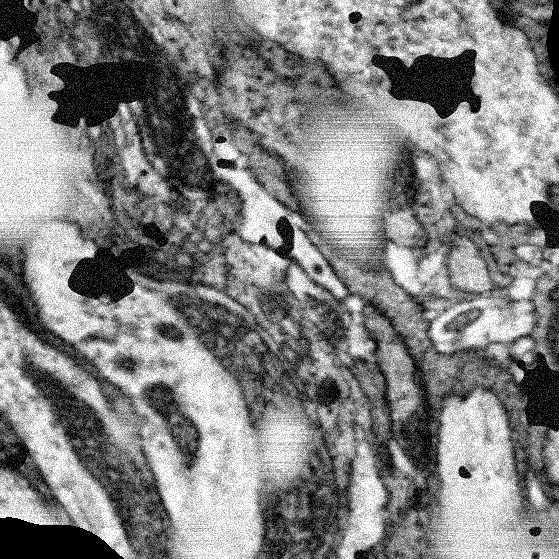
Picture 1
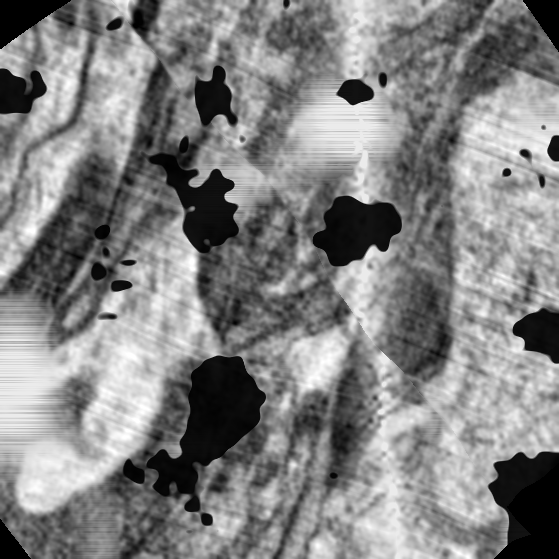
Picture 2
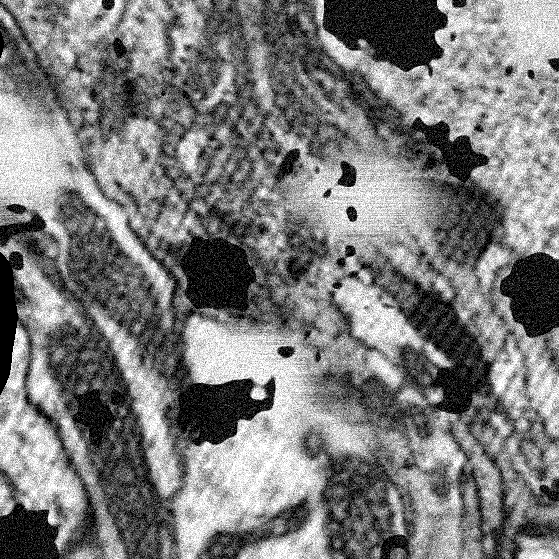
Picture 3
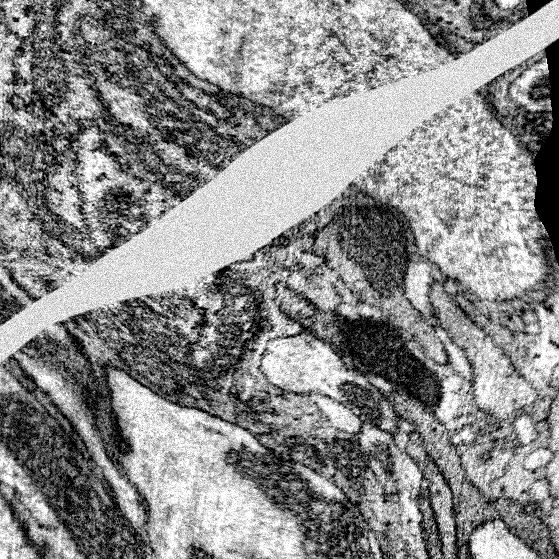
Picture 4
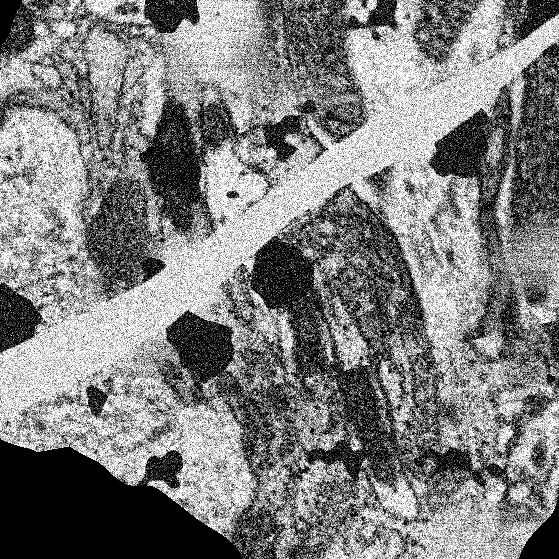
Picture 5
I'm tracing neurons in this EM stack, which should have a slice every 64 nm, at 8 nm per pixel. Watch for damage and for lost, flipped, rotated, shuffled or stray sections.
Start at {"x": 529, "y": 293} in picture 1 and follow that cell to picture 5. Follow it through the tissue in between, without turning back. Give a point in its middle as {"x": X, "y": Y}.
{"x": 64, "y": 27}

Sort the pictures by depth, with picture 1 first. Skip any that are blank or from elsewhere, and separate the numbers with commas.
1, 5, 2, 4, 3

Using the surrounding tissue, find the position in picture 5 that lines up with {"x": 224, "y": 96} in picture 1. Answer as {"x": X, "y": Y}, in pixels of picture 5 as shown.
{"x": 252, "y": 371}

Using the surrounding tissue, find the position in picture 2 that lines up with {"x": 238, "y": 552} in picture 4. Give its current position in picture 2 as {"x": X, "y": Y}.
{"x": 96, "y": 425}

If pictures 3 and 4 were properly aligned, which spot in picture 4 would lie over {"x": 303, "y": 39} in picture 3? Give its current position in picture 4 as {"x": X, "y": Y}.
{"x": 161, "y": 50}

